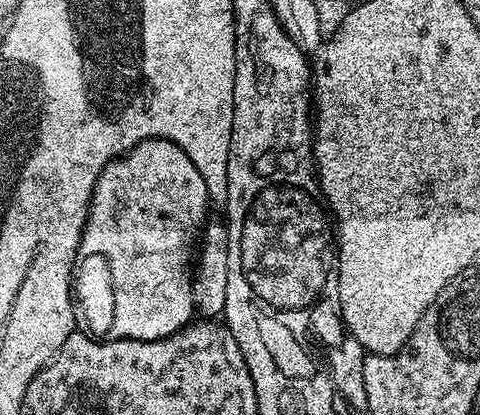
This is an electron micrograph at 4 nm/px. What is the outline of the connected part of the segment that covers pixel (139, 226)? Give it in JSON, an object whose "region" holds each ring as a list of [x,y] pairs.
{"region":[[[148,139],[139,145],[135,145],[126,155],[121,155],[118,159],[113,159],[109,162],[103,169],[103,173],[99,173],[99,177],[97,178],[97,184],[95,185],[93,196],[89,202],[89,216],[85,222],[85,228],[81,234],[81,240],[79,241],[77,256],[73,262],[71,294],[73,296],[73,318],[75,320],[76,330],[82,335],[89,335],[92,339],[99,339],[102,341],[106,339],[142,339],[143,341],[155,341],[156,339],[168,339],[170,335],[174,335],[174,333],[180,331],[181,328],[190,326],[191,320],[195,315],[195,308],[193,306],[193,267],[191,264],[195,259],[195,240],[198,238],[199,232],[204,228],[207,222],[207,216],[205,216],[205,214],[208,213],[209,207],[211,208],[211,200],[209,198],[207,185],[203,181],[203,173],[199,173],[199,169],[195,169],[195,165],[191,161],[191,157],[187,157],[187,153],[183,149],[179,149],[179,145],[175,145],[171,141],[167,141],[166,139]]]}

